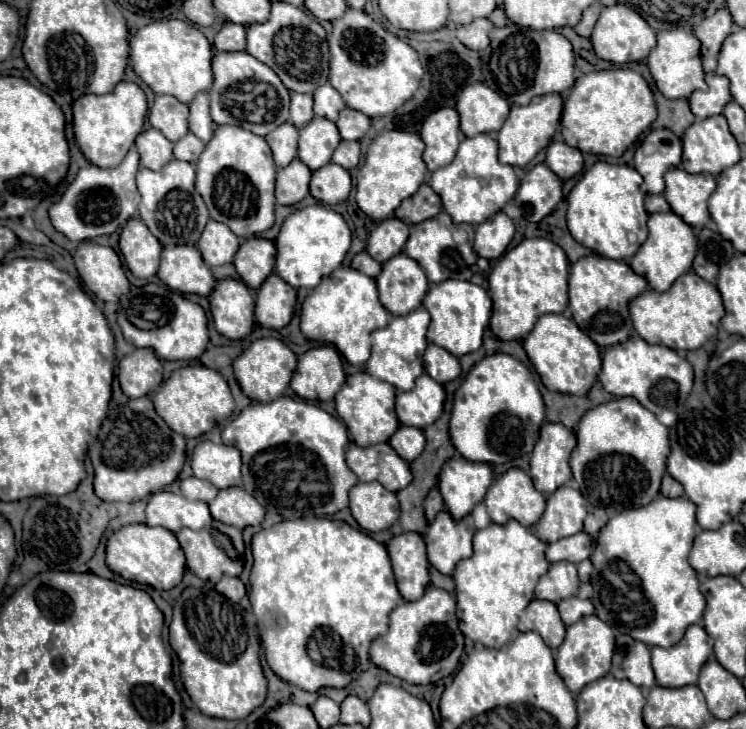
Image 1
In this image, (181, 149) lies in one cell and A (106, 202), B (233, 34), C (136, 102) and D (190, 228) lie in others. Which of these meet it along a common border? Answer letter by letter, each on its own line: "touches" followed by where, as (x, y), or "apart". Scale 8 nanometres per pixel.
A: apart
B: apart
C: apart
D: touches (184, 160)

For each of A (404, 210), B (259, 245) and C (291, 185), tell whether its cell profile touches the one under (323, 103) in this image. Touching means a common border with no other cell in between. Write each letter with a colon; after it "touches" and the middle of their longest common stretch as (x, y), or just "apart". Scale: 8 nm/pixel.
A: apart
B: apart
C: apart

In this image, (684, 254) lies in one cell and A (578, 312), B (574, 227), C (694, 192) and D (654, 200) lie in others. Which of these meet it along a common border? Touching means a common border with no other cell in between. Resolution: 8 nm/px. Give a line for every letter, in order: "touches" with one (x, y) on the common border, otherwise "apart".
A: touches (638, 274)
B: touches (644, 240)
C: touches (684, 220)
D: touches (659, 212)

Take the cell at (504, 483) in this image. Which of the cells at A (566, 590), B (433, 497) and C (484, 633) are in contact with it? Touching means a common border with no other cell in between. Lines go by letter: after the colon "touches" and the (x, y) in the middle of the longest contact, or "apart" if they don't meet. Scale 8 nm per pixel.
A: apart
B: apart
C: touches (512, 519)

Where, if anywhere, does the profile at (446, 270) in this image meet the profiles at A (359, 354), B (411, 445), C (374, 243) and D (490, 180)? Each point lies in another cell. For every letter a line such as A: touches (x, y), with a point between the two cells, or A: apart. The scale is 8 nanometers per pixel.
A: apart
B: apart
C: touches (407, 237)
D: touches (451, 219)

